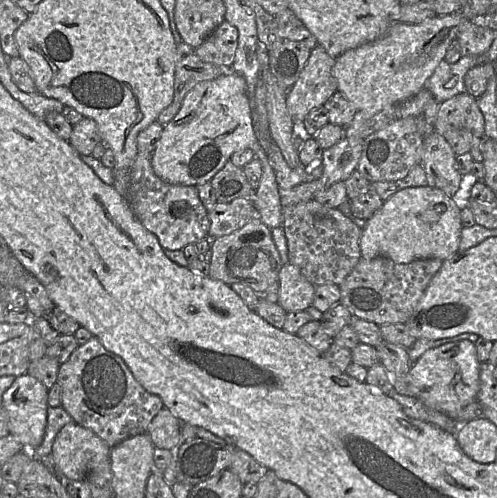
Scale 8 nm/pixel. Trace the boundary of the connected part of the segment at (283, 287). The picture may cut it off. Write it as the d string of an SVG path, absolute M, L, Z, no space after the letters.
M291 263L282 265L278 274L279 299L278 303L287 312L306 310L312 306L315 285L310 282Z

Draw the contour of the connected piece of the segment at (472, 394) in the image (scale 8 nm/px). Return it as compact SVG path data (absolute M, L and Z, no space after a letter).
M460 340L428 349L412 365L409 376L419 400L426 406L456 419L465 406L477 400L480 387L480 362L475 344L469 340Z

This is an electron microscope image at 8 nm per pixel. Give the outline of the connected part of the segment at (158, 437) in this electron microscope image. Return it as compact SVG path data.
M163 407L151 421L147 433L155 447L172 450L180 440L181 421L166 407Z

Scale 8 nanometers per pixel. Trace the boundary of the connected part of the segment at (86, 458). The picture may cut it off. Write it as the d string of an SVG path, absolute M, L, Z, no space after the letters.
M72 422L66 424L57 434L53 446L53 463L60 472L71 480L82 480L99 466L110 459L111 448L91 430Z

